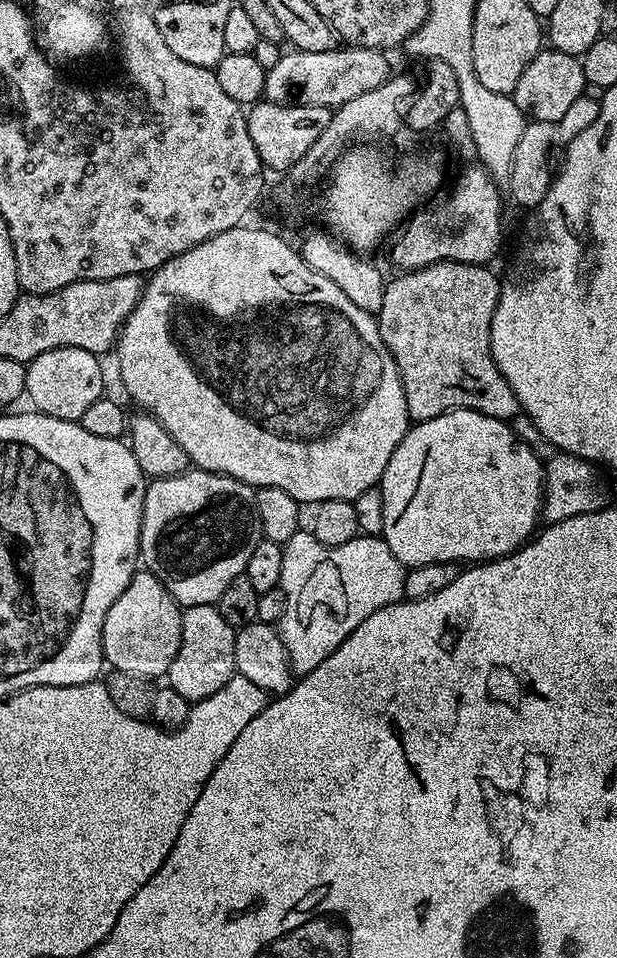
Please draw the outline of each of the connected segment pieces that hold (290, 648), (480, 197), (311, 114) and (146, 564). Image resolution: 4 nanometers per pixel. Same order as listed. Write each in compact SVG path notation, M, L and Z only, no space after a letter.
M301 530L294 534L289 544L283 545L284 557L282 558L282 578L280 587L286 596L284 616L278 623L278 631L284 649L288 651L288 663L292 665L293 673L297 677L305 676L314 666L319 666L342 646L344 639L374 610L378 610L387 604L397 604L404 599L404 573L406 565L386 546L386 542L380 536L365 536L363 534L354 537L350 542L342 546L328 548L320 544L318 538L311 531Z
M472 162L469 168L462 169L452 189L441 200L433 199L429 208L413 211L395 233L392 260L397 269L425 268L443 260L491 265L504 240L504 204L496 188L499 188L497 181L479 163Z
M257 102L247 109L246 130L250 134L251 141L254 142L254 150L258 150L258 158L264 164L265 169L272 168L280 174L287 174L318 142L322 130L330 126L330 118L333 109L326 106L314 106L313 104L269 104L267 102Z
M192 466L174 478L152 480L146 487L139 559L143 567L153 572L162 586L166 586L176 603L184 608L215 604L218 598L222 598L222 590L226 590L234 578L243 576L246 562L250 562L250 553L261 539L256 498L249 484Z

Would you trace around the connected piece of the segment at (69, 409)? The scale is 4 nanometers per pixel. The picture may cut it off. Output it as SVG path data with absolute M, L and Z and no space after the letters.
M55 348L46 354L38 354L26 366L26 400L37 412L79 422L82 414L100 396L105 395L104 372L100 369L101 357L94 352L77 348Z

